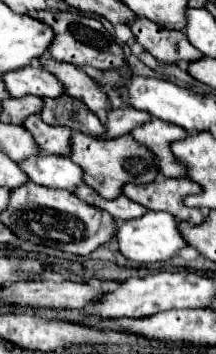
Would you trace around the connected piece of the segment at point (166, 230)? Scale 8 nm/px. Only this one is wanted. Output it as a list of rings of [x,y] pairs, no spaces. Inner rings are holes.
[[[147,212],[141,218],[117,222],[115,240],[117,240],[117,250],[127,260],[145,262],[145,264],[147,262],[163,262],[163,260],[175,256],[185,246],[185,240],[181,238],[181,234],[177,230],[175,218],[171,214],[165,214],[165,212]]]

